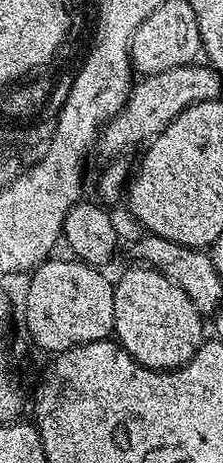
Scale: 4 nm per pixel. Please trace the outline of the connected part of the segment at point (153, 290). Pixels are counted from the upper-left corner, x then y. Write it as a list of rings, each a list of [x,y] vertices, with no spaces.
[[[137,265],[141,267],[129,267],[121,275],[121,280],[116,280],[113,288],[113,296],[115,297],[115,321],[113,322],[113,335],[116,342],[121,344],[121,348],[132,355],[135,361],[139,361],[144,367],[150,367],[152,371],[172,371],[175,367],[181,367],[184,363],[189,362],[193,358],[194,353],[200,349],[203,340],[206,338],[205,327],[203,324],[203,316],[195,309],[195,305],[191,301],[191,297],[187,297],[187,293],[183,293],[183,289],[179,289],[179,285],[175,285],[167,276],[155,270],[148,265]]]

